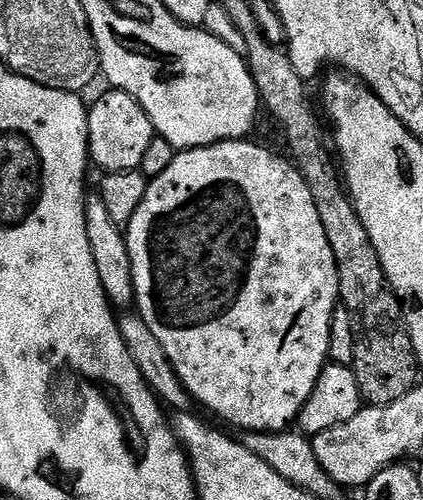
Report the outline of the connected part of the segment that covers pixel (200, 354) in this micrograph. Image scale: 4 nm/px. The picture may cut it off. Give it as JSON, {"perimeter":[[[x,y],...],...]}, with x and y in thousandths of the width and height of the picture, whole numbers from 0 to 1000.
{"perimeter":[[[537,278],[530,286],[506,286],[492,294],[426,300],[409,330],[350,364],[343,402],[333,402],[324,426],[314,426],[314,442],[305,442],[296,456],[305,522],[314,522],[317,612],[326,630],[338,636],[343,650],[352,650],[362,674],[381,682],[381,698],[390,698],[390,714],[400,714],[444,792],[518,830],[520,848],[539,846],[527,848],[539,856],[567,854],[574,866],[674,862],[704,840],[721,802],[730,802],[764,736],[778,724],[783,636],[804,604],[797,522],[787,514],[787,498],[778,498],[778,474],[768,474],[759,434],[749,434],[749,410],[740,410],[740,386],[730,386],[730,370],[721,370],[695,326],[667,308],[648,310],[593,284]]]}

